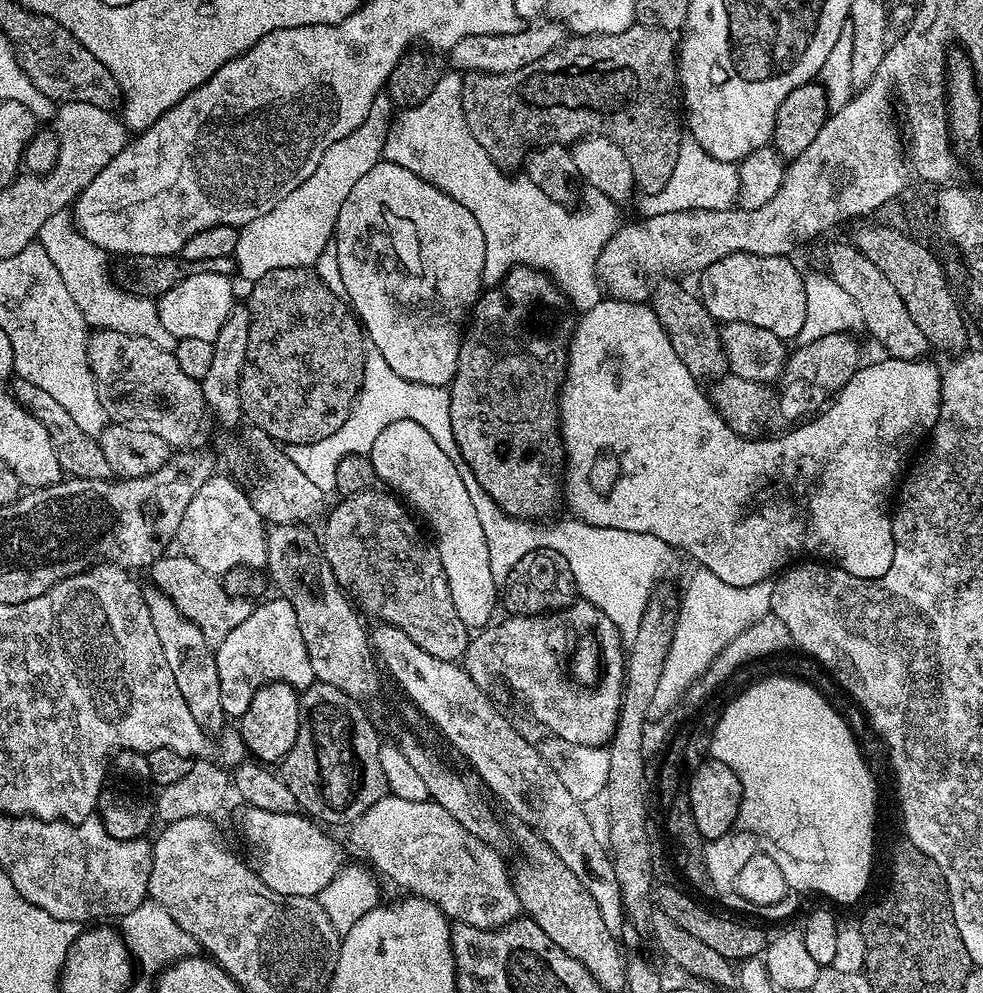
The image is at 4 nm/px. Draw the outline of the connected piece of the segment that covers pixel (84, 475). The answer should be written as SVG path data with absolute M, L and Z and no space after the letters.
M19 378L13 379L10 384L12 396L30 413L42 426L46 426L46 434L50 434L50 442L58 454L61 473L78 480L111 480L114 473L110 462L106 462L106 454L102 454L99 439L86 430L78 427L78 422L70 418L70 414L46 390L34 386L34 382L26 382Z

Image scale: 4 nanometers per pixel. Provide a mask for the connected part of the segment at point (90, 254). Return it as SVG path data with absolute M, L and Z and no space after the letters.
M67 211L56 212L50 218L46 218L38 237L38 243L46 250L46 254L50 254L50 262L54 262L58 274L62 274L62 283L70 293L70 298L74 298L78 310L82 310L84 321L88 323L89 329L105 328L106 330L118 330L122 334L131 336L145 336L150 338L150 342L162 346L162 350L170 352L175 349L177 338L174 334L170 334L170 330L166 330L166 326L162 326L156 309L156 300L147 296L136 296L133 292L127 292L125 288L121 288L110 271L110 264L108 268L109 253L105 252L103 248L99 248L94 242L87 240L78 231L73 217Z

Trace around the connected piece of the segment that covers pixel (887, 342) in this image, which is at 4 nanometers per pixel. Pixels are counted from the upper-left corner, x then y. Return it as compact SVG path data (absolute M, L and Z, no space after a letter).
M851 243L832 244L824 252L824 260L828 263L826 268L827 275L831 276L850 298L854 298L854 306L858 306L860 311L860 322L863 331L868 331L882 347L885 348L887 355L894 360L915 360L929 355L930 345L926 334L918 330L914 323L914 318L906 310L906 302L902 302L898 290L894 290L894 285L890 283L886 274L866 258Z

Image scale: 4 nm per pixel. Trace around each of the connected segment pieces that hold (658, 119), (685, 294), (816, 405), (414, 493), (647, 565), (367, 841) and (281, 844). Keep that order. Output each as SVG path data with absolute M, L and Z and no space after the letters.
M638 23L622 30L622 34L573 35L546 54L546 58L538 58L538 62L522 66L522 70L510 74L467 73L462 79L462 114L466 114L466 126L470 126L470 134L474 134L478 146L505 170L519 169L525 156L537 146L571 146L585 136L609 136L622 146L632 167L636 188L651 198L670 182L680 153L682 108L678 103L678 44L673 33Z
M676 278L657 279L650 292L650 307L658 322L662 322L662 330L666 330L670 346L674 346L674 354L678 354L682 366L686 366L698 382L708 382L728 372L726 354L720 345L720 328L699 295L680 284L683 283Z
M835 332L826 334L822 338L814 338L814 342L806 342L796 348L793 347L788 360L784 363L784 372L778 381L779 407L781 404L792 416L804 416L800 418L808 418L819 413L862 367L860 344L854 337L855 335L847 332Z
M407 422L394 424L386 429L374 442L370 455L377 481L391 489L397 497L407 501L417 513L420 511L424 515L423 523L425 525L428 523L432 527L431 535L434 537L438 554L442 558L442 570L446 570L446 582L450 586L450 598L454 598L454 610L458 618L462 618L462 622L470 630L487 628L493 623L495 616L492 615L496 612L496 604L498 608L498 587L493 575L490 574L490 555L487 549L486 533L482 530L482 523L479 522L474 503L470 500L469 481L463 471L460 473L456 469L457 461L448 456L446 451L442 450L437 442L434 442L434 438L430 438L430 434L421 424Z
M555 519L553 524L560 528L560 532L548 536L548 544L532 544L532 552L548 549L561 554L566 562L570 562L577 593L612 622L620 620L620 616L642 616L640 592L655 591L657 584L652 580L652 572L667 572L670 577L675 575L675 549L652 534L590 526L582 520L567 519Z
M391 794L383 796L381 800L374 802L374 806L370 806L370 810L366 810L366 814L359 816L350 825L350 832L353 846L369 860L367 863L385 881L393 880L398 887L405 888L405 893L430 901L444 911L449 921L491 930L505 928L521 915L520 899L512 884L510 868L504 865L505 857L495 852L491 844L483 844L481 840L474 838L474 834L470 834L466 826L457 822L454 814L442 810L442 806L435 804L431 798L422 802L409 802L407 798Z
M245 807L243 811L240 816L240 832L248 843L247 863L254 866L270 890L283 896L316 898L340 873L340 848L324 833L327 831L317 821L299 811L271 813L251 807Z

